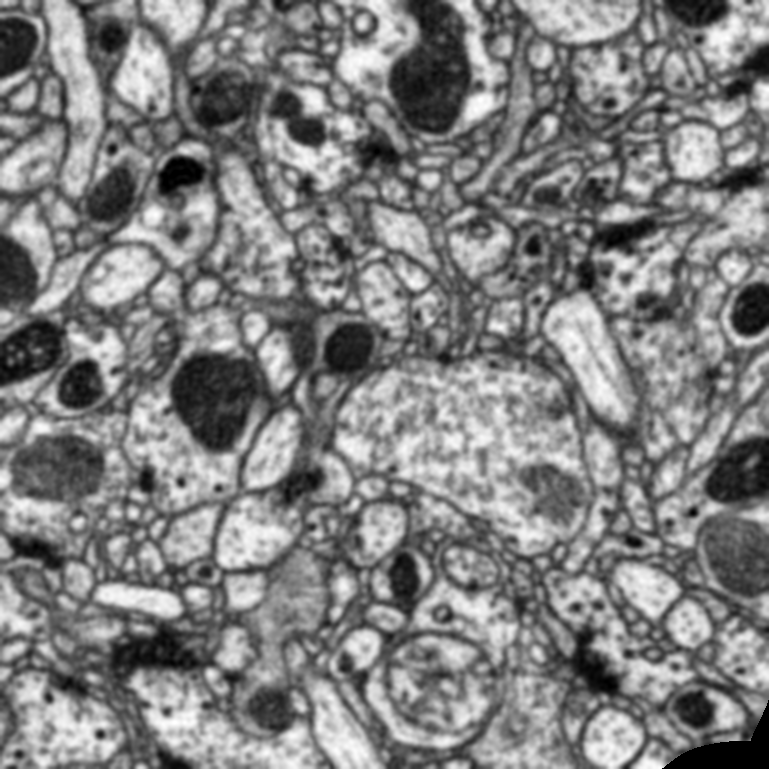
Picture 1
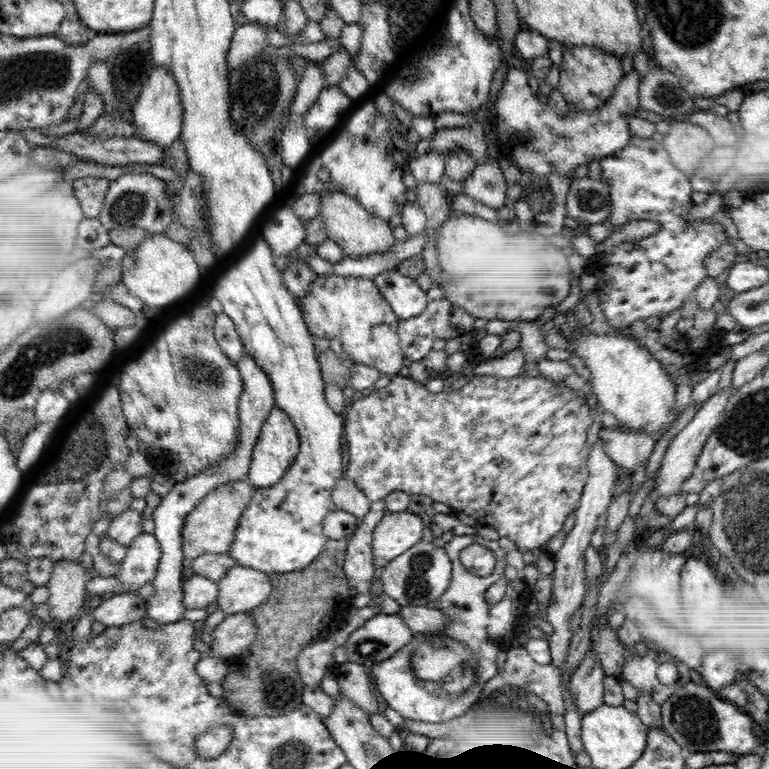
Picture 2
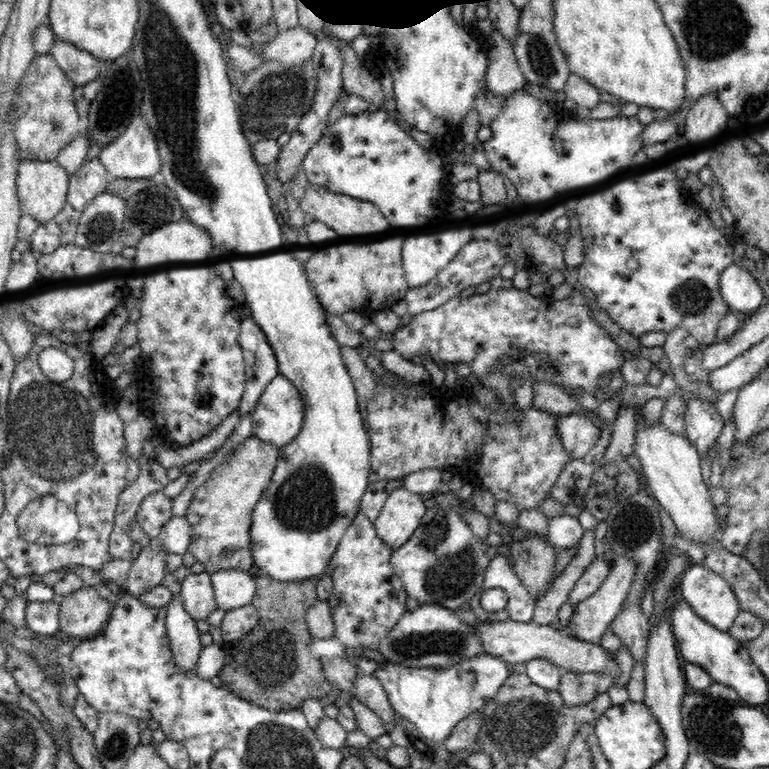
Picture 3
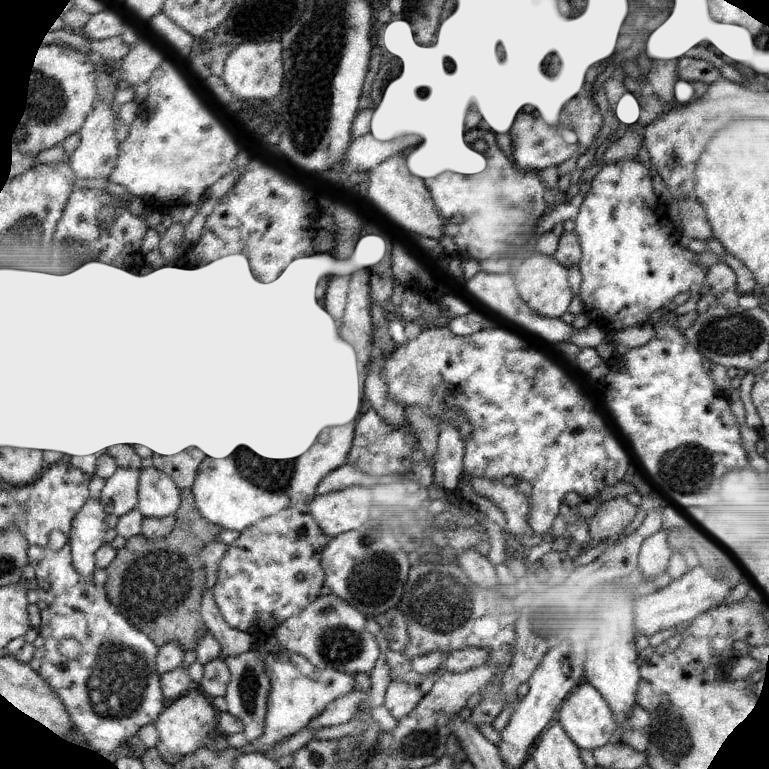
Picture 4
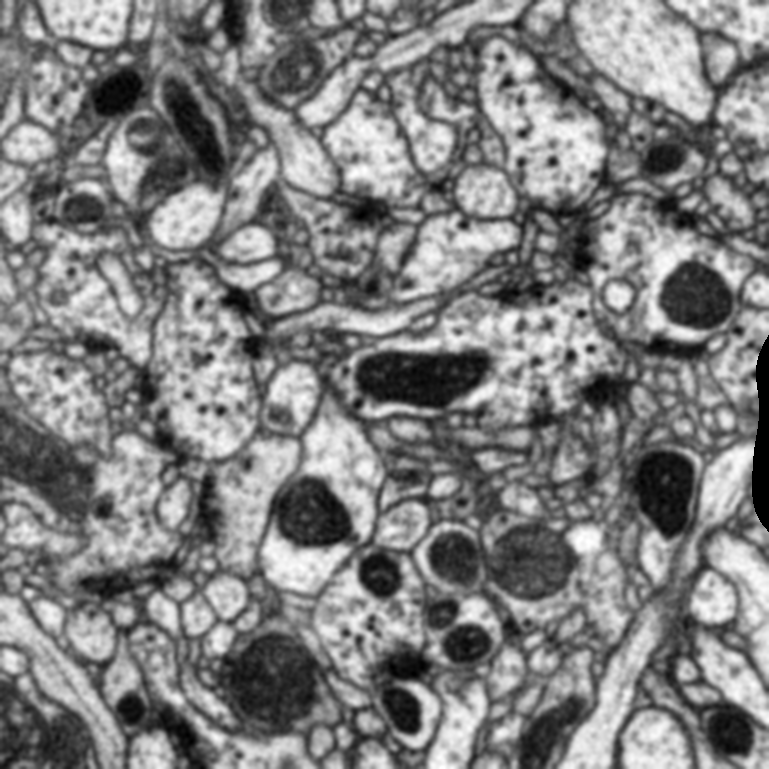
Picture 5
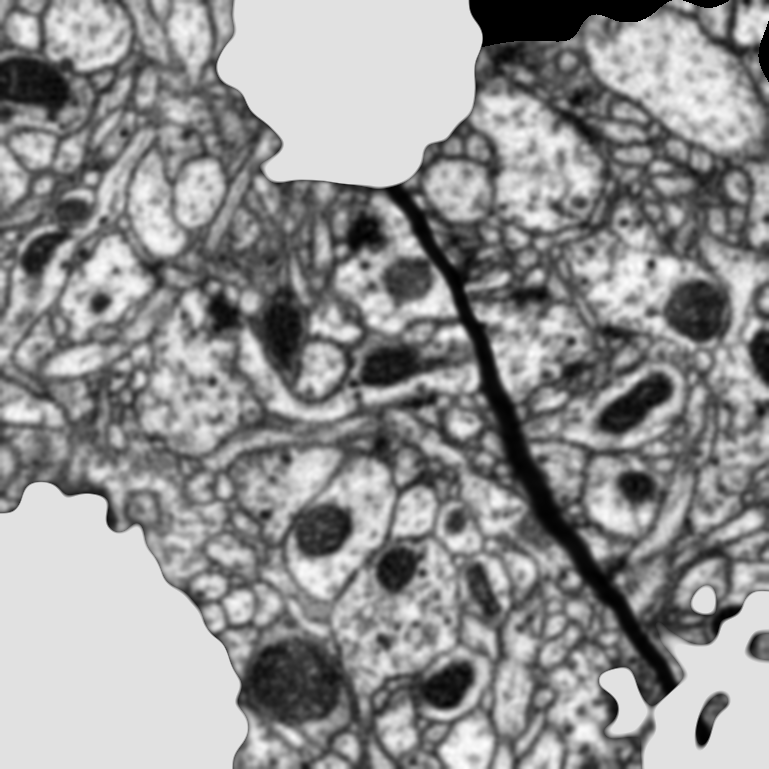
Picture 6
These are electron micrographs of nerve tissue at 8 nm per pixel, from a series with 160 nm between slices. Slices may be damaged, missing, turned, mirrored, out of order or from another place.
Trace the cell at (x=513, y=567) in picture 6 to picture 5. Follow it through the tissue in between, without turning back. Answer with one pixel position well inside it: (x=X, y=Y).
(x=508, y=672)

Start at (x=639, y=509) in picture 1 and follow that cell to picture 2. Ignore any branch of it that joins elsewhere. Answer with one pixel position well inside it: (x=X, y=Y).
(x=631, y=450)

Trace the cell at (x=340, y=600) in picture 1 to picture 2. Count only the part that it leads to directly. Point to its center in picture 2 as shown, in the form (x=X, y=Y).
(x=360, y=562)

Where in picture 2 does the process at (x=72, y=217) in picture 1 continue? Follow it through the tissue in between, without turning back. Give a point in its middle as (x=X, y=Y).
(x=91, y=192)

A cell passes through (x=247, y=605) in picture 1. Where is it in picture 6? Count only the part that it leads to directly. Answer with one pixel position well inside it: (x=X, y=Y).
(x=240, y=602)

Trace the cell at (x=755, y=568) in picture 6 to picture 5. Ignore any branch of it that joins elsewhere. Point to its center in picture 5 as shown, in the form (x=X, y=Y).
(x=763, y=619)

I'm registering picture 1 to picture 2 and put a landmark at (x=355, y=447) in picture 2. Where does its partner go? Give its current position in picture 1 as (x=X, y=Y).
(x=349, y=429)

